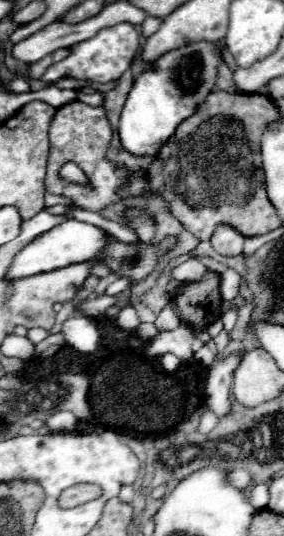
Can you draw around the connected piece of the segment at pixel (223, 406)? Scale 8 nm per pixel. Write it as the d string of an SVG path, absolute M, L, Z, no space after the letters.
M235 351L231 355L215 359L213 365L209 365L209 375L205 381L205 393L209 407L221 417L229 411L229 391L231 391L231 375L239 367L243 353Z

